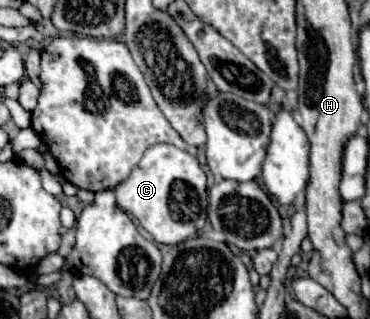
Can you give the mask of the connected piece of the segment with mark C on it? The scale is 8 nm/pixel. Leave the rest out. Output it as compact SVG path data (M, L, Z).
M171 144L151 146L129 178L115 186L117 206L135 216L139 224L161 244L177 244L197 236L207 220L205 172L197 158Z

